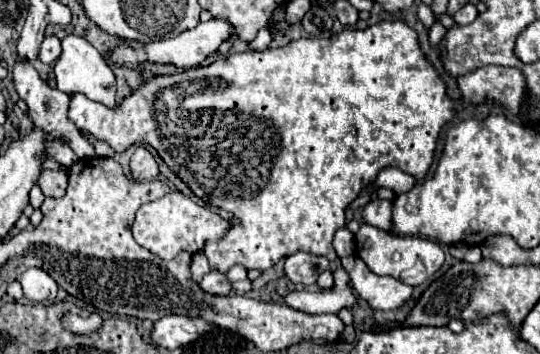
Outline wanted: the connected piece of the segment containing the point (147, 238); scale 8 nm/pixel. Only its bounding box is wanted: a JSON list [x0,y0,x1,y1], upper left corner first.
[133,192,229,260]

